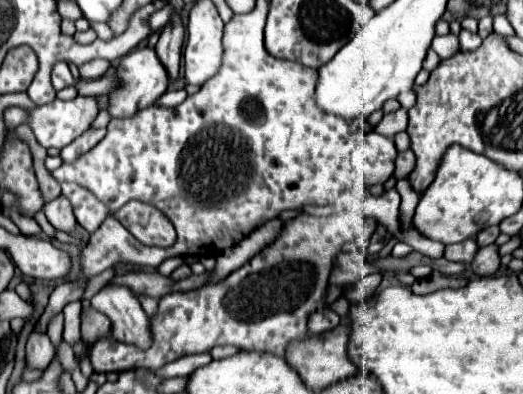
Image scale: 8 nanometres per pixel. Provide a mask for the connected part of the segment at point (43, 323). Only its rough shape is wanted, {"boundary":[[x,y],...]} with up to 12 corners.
{"boundary":[[83,281],[59,283],[51,293],[35,331],[45,333],[49,321],[67,303],[79,301]]}

